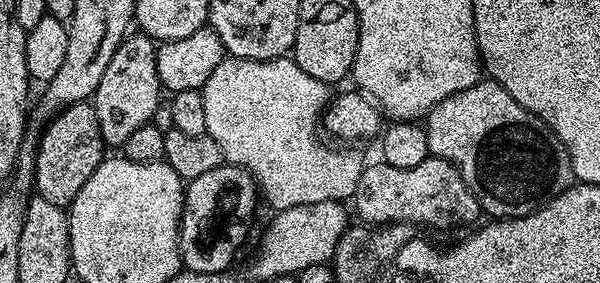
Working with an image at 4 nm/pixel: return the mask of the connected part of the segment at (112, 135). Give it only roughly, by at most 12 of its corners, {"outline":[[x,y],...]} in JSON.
{"outline":[[129,34],[90,102],[109,148],[152,122],[157,40]]}

